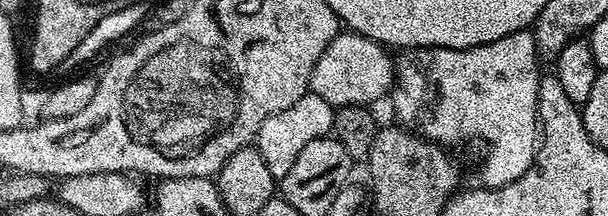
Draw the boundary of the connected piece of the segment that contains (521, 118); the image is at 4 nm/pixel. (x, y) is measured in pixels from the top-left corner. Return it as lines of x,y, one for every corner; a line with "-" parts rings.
514,31
494,43
482,43
469,49
405,49
395,58
395,84
390,93
396,108
395,120
438,145
453,147
467,141
481,141
488,154
480,165
479,184
486,189
501,189
526,175
538,152
538,87
542,58
536,51
535,32

